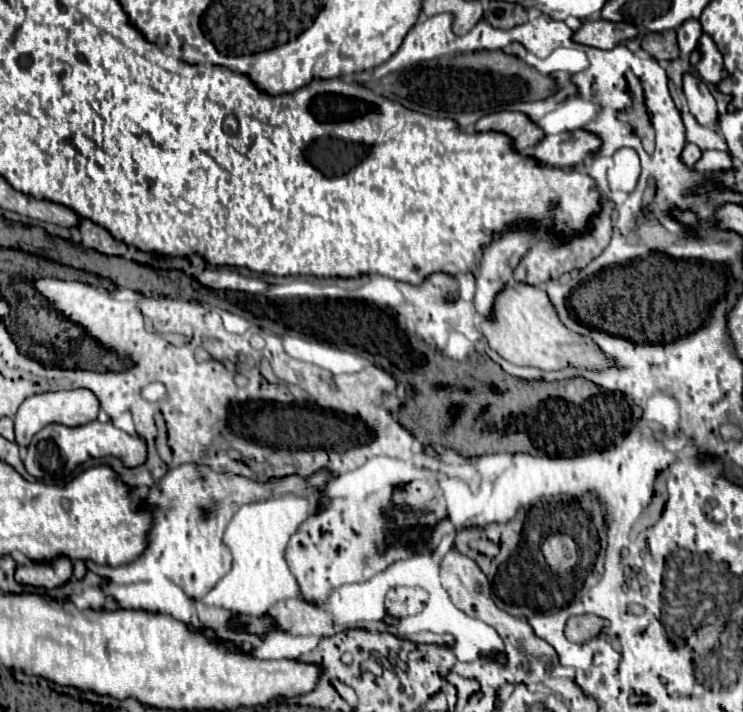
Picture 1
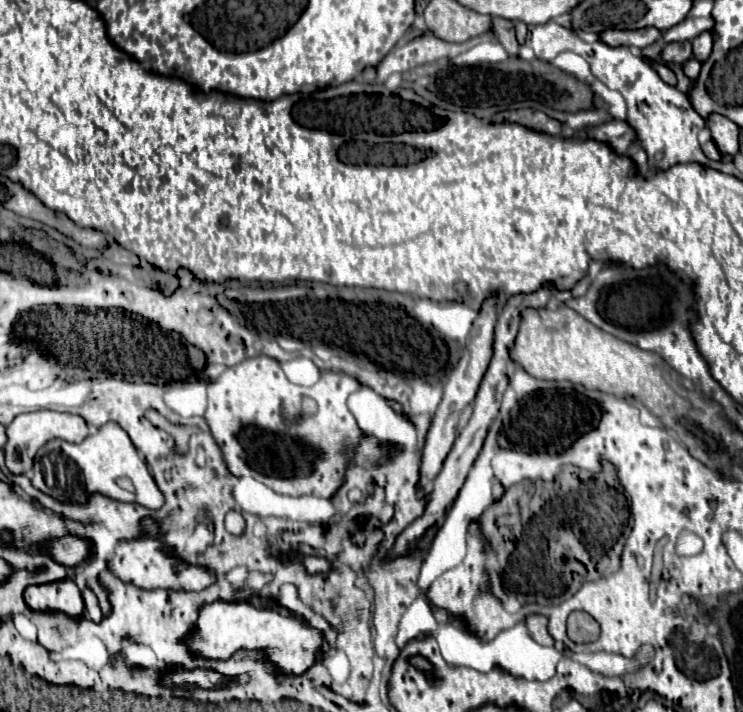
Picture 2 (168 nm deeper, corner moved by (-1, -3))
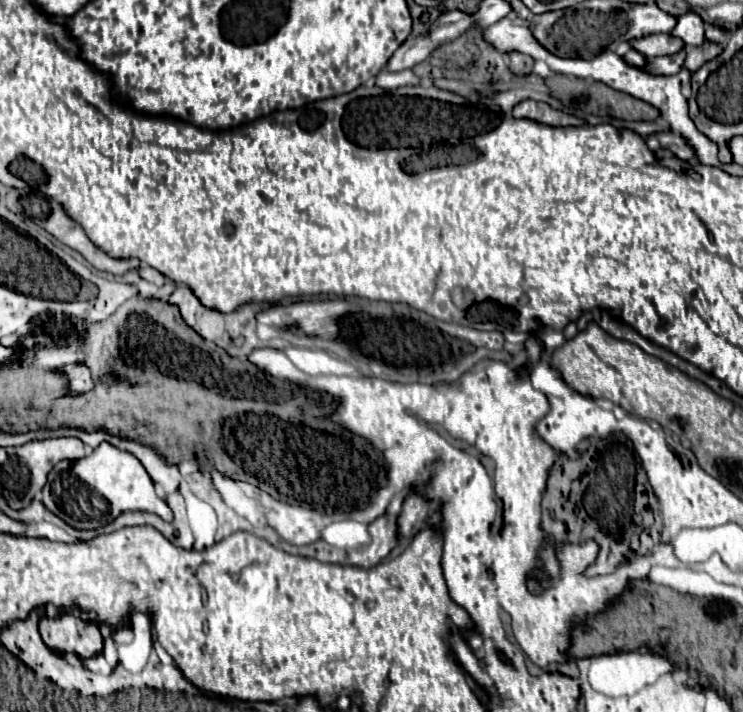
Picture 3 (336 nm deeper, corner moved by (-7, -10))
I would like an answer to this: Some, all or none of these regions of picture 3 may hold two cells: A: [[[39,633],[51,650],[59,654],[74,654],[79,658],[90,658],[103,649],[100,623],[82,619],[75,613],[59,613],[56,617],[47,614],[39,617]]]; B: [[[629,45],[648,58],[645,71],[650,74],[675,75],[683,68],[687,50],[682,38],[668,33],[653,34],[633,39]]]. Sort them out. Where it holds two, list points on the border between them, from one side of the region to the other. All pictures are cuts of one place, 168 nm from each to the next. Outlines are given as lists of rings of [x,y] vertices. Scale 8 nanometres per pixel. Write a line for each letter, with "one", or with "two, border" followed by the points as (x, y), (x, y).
A: one
B: two, border (685, 48), (681, 48), (674, 54), (663, 54), (648, 58)

